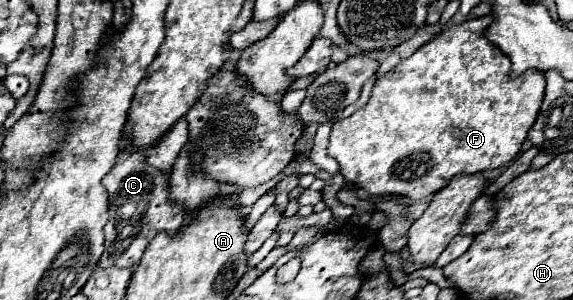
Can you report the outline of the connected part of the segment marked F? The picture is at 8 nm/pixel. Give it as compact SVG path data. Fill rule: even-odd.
M486 16L470 18L470 20L466 20L466 22L458 24L458 26L444 28L438 36L434 36L430 42L426 42L422 48L418 48L410 58L400 60L390 72L386 72L382 78L378 78L366 106L356 110L352 116L332 124L328 156L332 156L340 164L340 172L342 172L344 180L364 188L366 192L370 192L374 196L400 194L400 196L408 196L410 200L424 200L430 194L436 194L438 190L442 190L452 180L452 176L456 176L456 174L476 174L476 172L492 170L492 168L508 164L510 160L516 158L516 154L522 148L522 142L528 136L528 130L532 128L532 124L536 120L536 114L538 114L542 98L544 98L544 90L520 90L522 82L516 82L516 80L510 78L510 60L508 60L508 56L502 54L502 50L498 46L490 44L490 40L486 36L482 36L480 30L476 30L478 20L486 20Z

